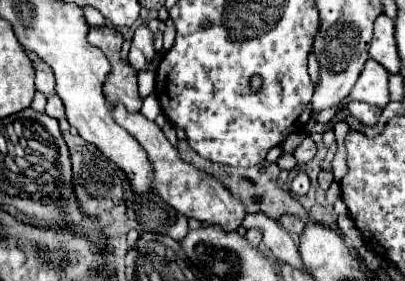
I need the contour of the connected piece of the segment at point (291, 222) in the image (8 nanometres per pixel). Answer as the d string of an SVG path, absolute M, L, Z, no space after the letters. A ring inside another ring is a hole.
M285 215L285 217L281 217L279 223L283 225L283 229L287 229L291 235L297 235L297 237L299 237L299 235L303 233L303 229L305 229L303 221L299 221L299 219L293 217L293 215Z

